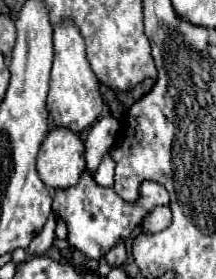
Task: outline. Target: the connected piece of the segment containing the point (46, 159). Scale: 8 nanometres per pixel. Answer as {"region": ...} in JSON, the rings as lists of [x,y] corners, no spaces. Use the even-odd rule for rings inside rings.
{"region":[[[55,127],[41,143],[37,171],[49,189],[73,187],[85,169],[85,145],[77,133]]]}

